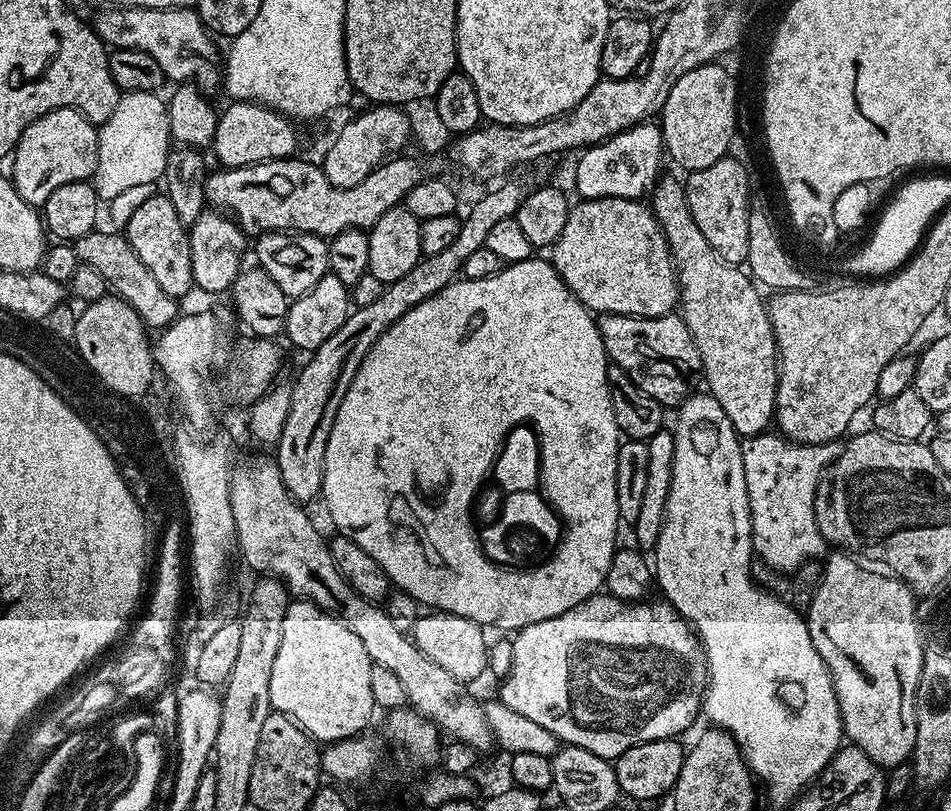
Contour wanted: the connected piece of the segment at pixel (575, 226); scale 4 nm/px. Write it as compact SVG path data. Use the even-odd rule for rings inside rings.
M626 198L581 199L576 203L569 207L566 226L562 226L562 234L558 234L555 244L550 249L550 263L556 268L562 282L566 282L568 289L593 314L669 315L677 307L680 284L676 281L672 252L668 249L662 226L656 221L651 207L640 200Z

